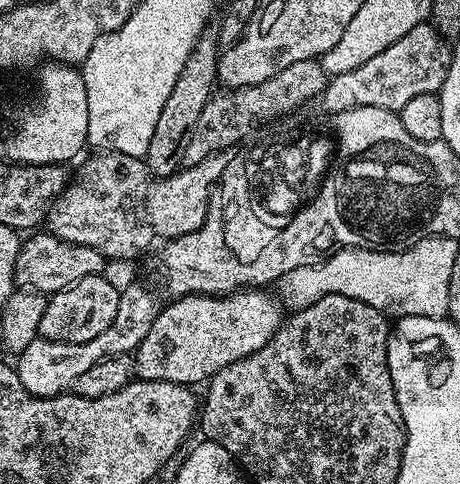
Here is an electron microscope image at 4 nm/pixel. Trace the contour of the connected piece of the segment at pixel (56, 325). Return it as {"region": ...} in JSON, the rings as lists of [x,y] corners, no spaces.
{"region":[[[105,274],[89,275],[49,296],[44,318],[40,321],[39,336],[48,341],[65,343],[83,343],[92,341],[92,337],[100,337],[100,333],[104,333],[104,329],[116,321],[116,309],[120,305],[119,288],[114,288],[106,278]]]}

